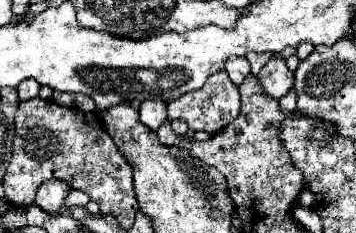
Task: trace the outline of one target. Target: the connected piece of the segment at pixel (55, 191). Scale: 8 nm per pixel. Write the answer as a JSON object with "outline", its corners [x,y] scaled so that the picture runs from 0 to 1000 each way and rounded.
{"outline":[[[135,768],[107,803],[101,828],[101,880],[135,914],[152,914],[180,880],[180,854],[191,837],[197,803],[180,777],[163,768]]]}

